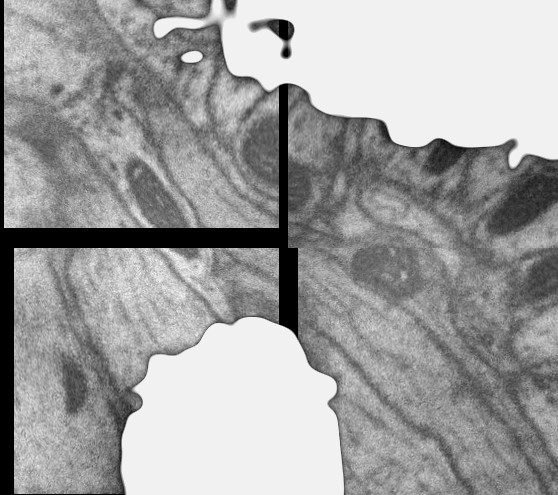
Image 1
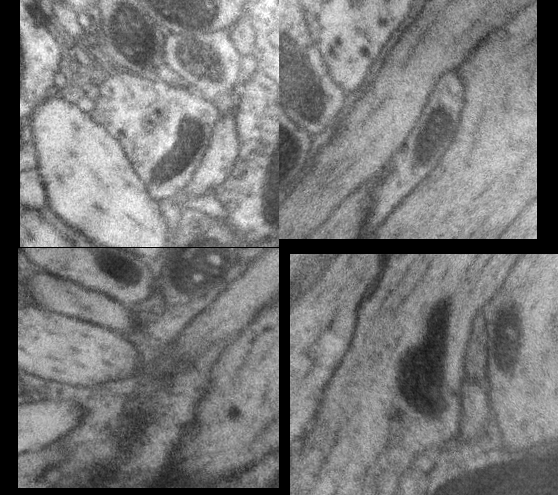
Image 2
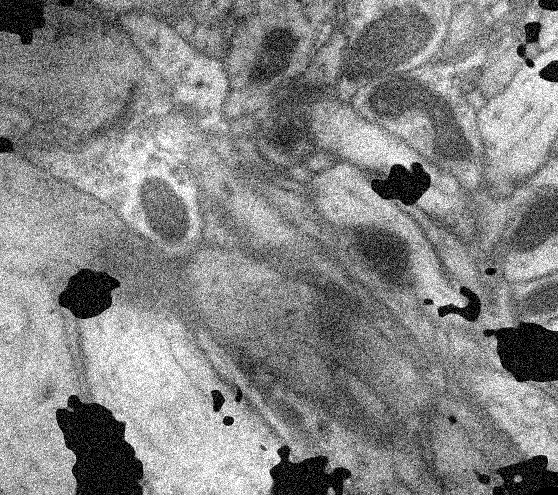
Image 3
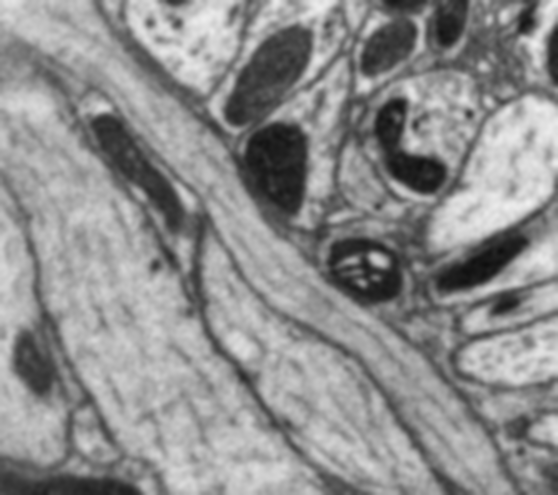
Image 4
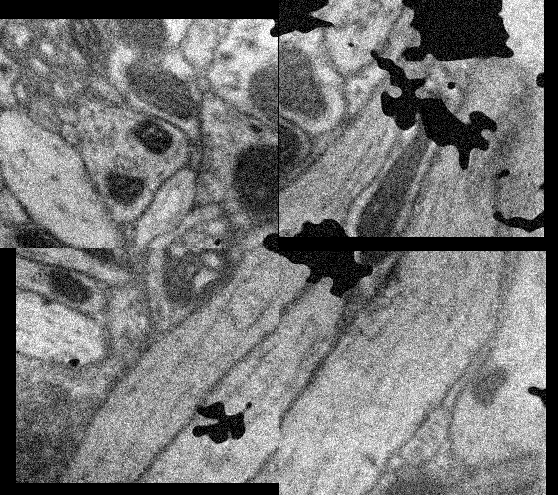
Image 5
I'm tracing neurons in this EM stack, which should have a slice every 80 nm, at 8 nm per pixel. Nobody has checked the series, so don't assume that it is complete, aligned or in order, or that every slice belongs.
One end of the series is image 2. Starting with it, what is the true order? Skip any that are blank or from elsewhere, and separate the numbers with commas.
2, 4, 5, 1, 3

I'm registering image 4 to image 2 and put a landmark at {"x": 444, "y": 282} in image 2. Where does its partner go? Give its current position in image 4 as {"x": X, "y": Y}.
{"x": 103, "y": 283}

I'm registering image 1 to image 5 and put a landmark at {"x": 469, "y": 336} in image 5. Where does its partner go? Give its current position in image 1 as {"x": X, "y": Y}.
{"x": 88, "y": 291}

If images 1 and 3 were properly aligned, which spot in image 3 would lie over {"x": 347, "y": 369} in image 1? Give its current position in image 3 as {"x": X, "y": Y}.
{"x": 333, "y": 363}

